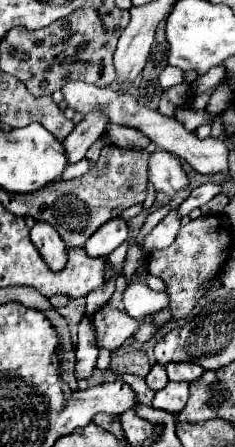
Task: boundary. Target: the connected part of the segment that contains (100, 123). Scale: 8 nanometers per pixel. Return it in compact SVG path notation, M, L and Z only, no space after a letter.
M99 107L97 111L89 111L83 117L83 121L75 125L75 129L63 141L69 163L77 163L77 161L81 161L85 157L91 143L97 141L105 133L107 123L109 123L107 113L105 113L103 107Z

